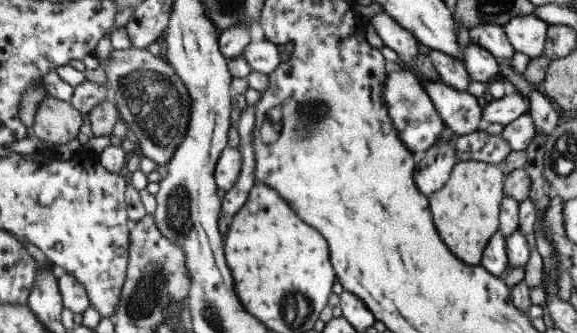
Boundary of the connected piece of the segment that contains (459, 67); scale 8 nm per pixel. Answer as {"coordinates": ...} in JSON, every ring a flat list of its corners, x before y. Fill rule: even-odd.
{"coordinates":[[430,50,428,56,430,61,435,64,435,68,441,75,441,80,450,87,460,91,467,91,472,82,472,76,469,74,466,63,452,58,439,50]]}

